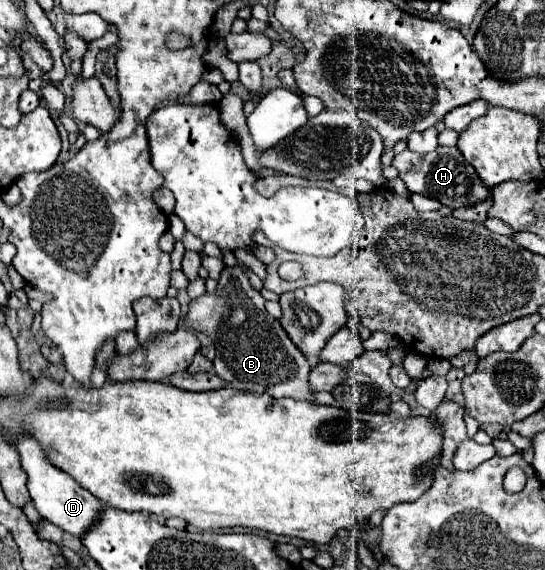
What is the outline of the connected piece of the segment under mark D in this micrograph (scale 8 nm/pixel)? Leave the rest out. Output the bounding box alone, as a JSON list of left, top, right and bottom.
[17,435,105,537]

